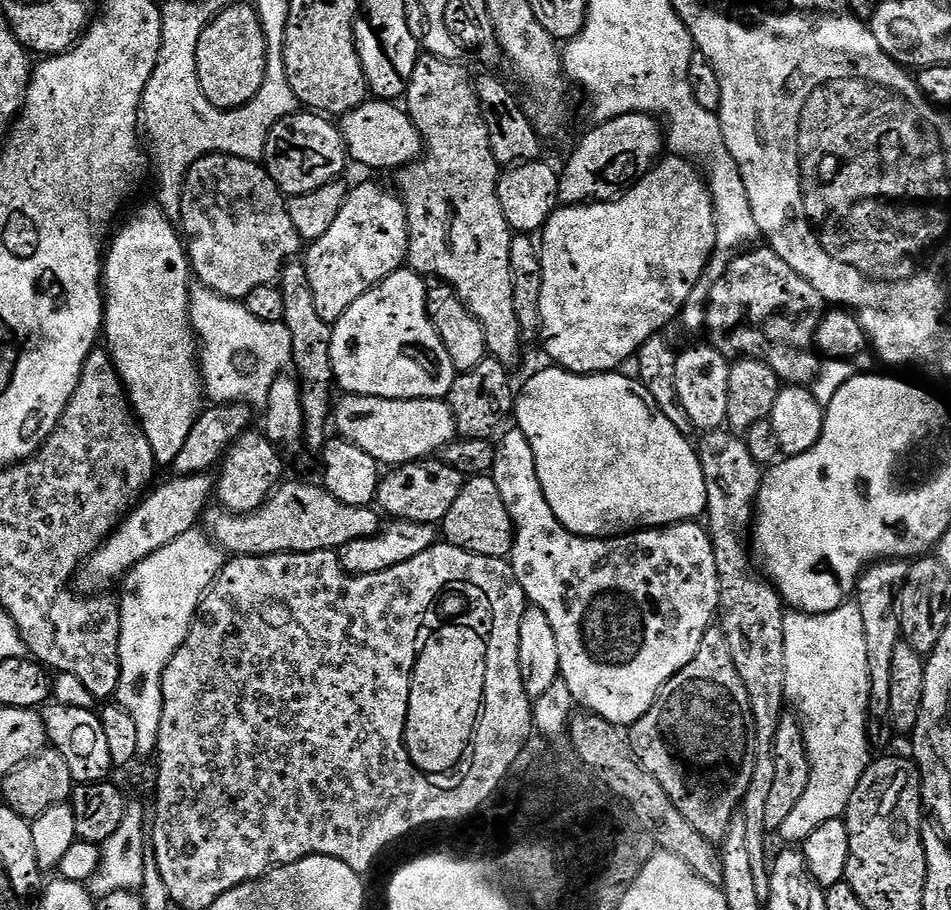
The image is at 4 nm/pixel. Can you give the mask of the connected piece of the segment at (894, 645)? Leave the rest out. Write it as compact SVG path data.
M881 560L875 564L869 564L865 568L864 573L860 575L860 581L856 584L856 590L854 593L854 603L858 606L858 610L862 610L862 627L866 634L866 662L870 662L870 694L868 695L868 739L871 747L884 748L891 742L892 736L894 737L894 729L891 720L888 719L890 714L890 666L894 666L894 654L896 649L901 647L902 637L900 634L900 623L898 622L898 614L896 613L896 593L902 590L902 586L906 582L906 574L908 573L908 564L902 560Z

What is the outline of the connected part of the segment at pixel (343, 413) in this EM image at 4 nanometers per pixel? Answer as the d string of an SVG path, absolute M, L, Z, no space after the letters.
M344 394L334 404L334 428L335 431L336 428L340 431L337 432L339 439L358 446L358 450L366 450L366 454L370 454L370 458L374 458L376 463L381 466L415 464L418 460L427 460L435 457L441 448L457 439L454 414L447 399L391 400L390 398Z

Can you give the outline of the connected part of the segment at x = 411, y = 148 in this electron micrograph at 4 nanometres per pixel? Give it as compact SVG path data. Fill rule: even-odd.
M365 100L353 112L347 112L339 121L338 127L349 157L368 168L399 170L412 161L419 160L422 155L420 131L414 126L407 111L391 100Z

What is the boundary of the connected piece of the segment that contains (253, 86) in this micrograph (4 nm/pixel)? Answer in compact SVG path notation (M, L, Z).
M238 2L216 13L199 35L195 74L205 103L220 111L241 108L257 96L265 82L268 48L261 20L251 3Z

